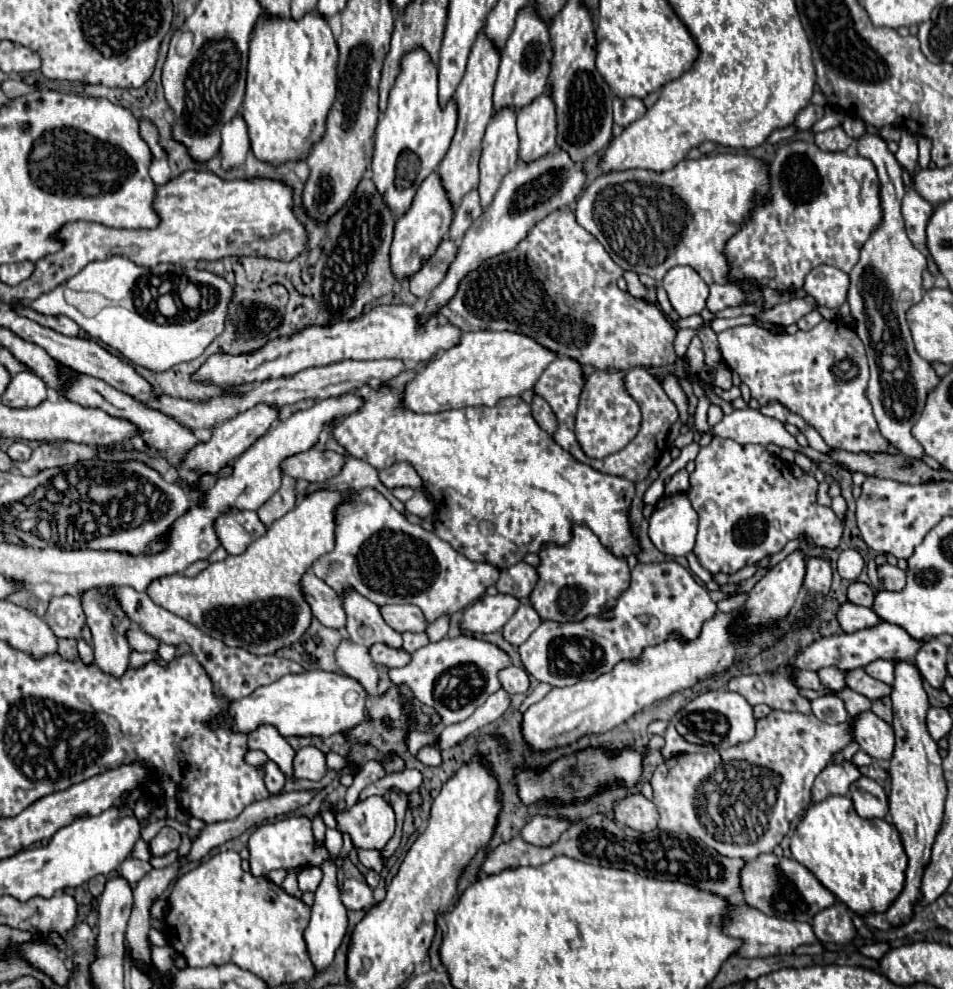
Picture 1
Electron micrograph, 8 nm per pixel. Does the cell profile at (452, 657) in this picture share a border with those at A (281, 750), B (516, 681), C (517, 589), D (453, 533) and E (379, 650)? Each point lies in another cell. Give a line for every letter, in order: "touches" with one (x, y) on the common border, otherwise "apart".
A: apart
B: touches (498, 674)
C: apart
D: apart
E: touches (403, 665)

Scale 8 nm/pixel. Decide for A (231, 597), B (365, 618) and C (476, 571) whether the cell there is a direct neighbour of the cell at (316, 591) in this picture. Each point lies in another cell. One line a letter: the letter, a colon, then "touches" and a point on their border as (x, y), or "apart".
A: touches (305, 595)
B: touches (343, 608)
C: touches (324, 581)

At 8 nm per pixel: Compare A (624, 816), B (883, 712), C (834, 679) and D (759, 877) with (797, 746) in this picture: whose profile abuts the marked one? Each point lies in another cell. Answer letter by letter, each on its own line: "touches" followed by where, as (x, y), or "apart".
A: touches (658, 812)
B: apart
C: apart
D: touches (758, 856)

